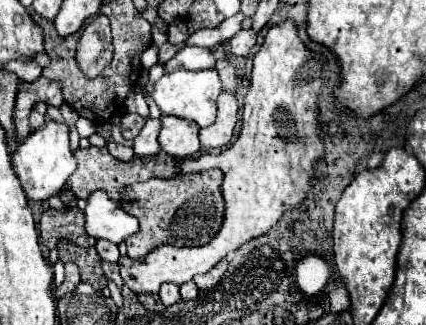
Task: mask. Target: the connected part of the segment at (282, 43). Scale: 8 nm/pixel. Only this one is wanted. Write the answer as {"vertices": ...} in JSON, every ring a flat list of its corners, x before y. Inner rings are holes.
{"vertices":[[285,20,269,28,261,50,253,58,251,88,243,100,241,132,233,146,219,154,203,154,201,158,181,160,181,172,189,174,205,168,223,170,225,178,221,194,225,200,225,218,217,236,205,246,173,248,159,246,145,260,119,258,121,278,129,290,159,292,163,282,183,284,197,274,209,272,229,252,237,250,243,242,267,234,279,224,281,216,303,202,313,188,315,164,325,156,321,138,317,94,323,78,309,76,311,50,301,42,299,28,293,20]]}

